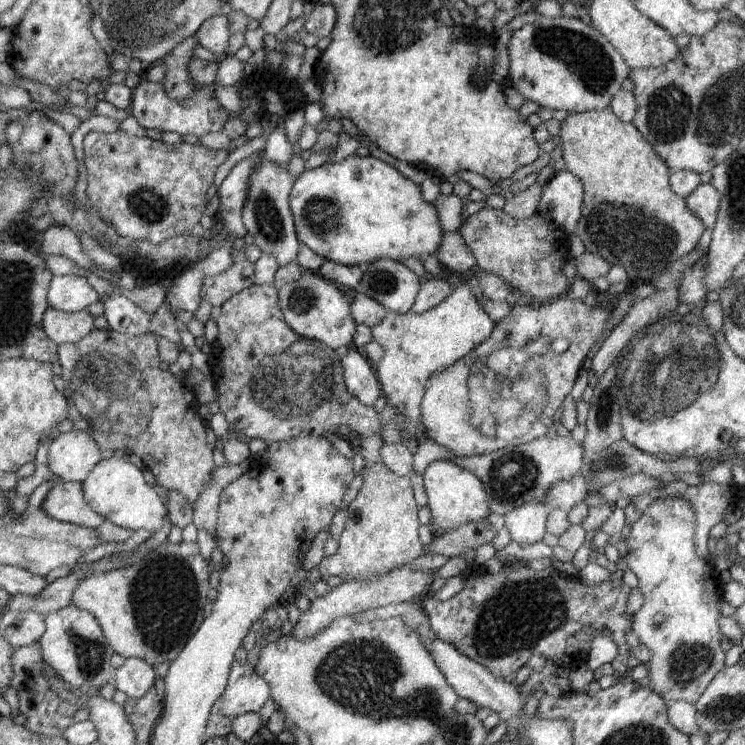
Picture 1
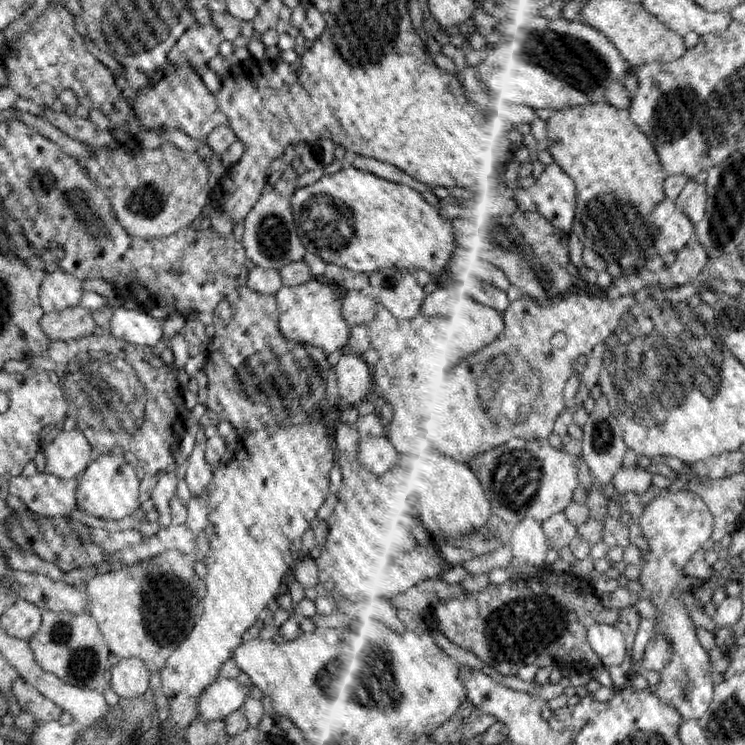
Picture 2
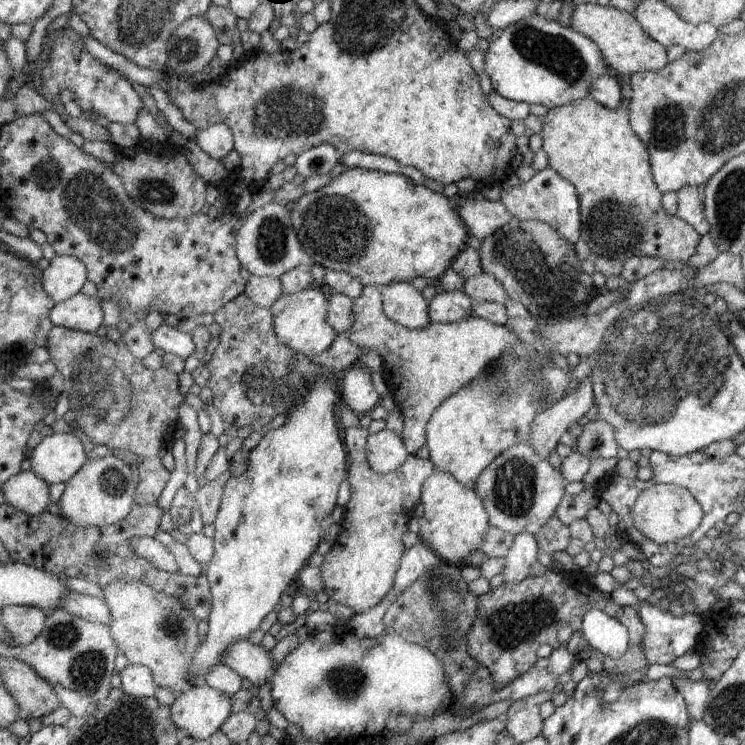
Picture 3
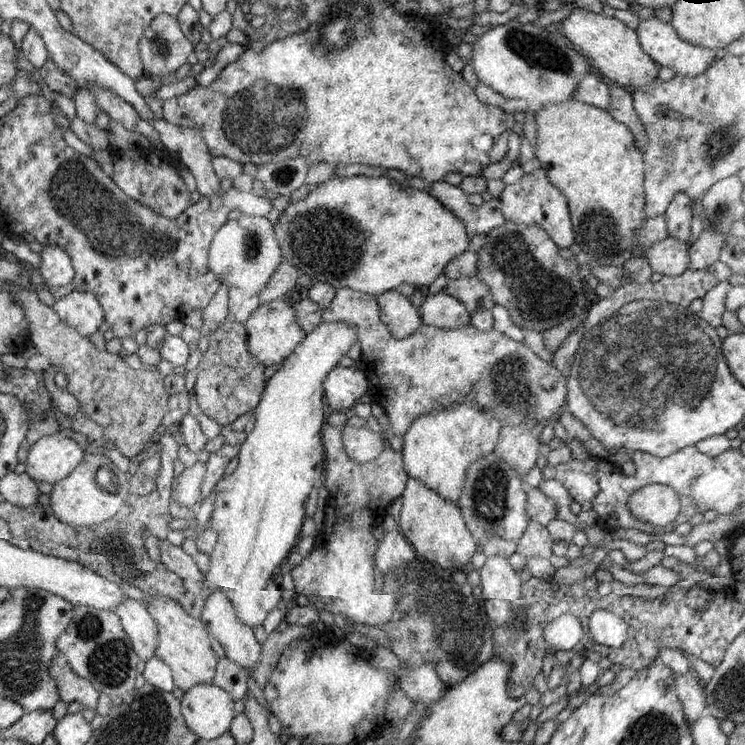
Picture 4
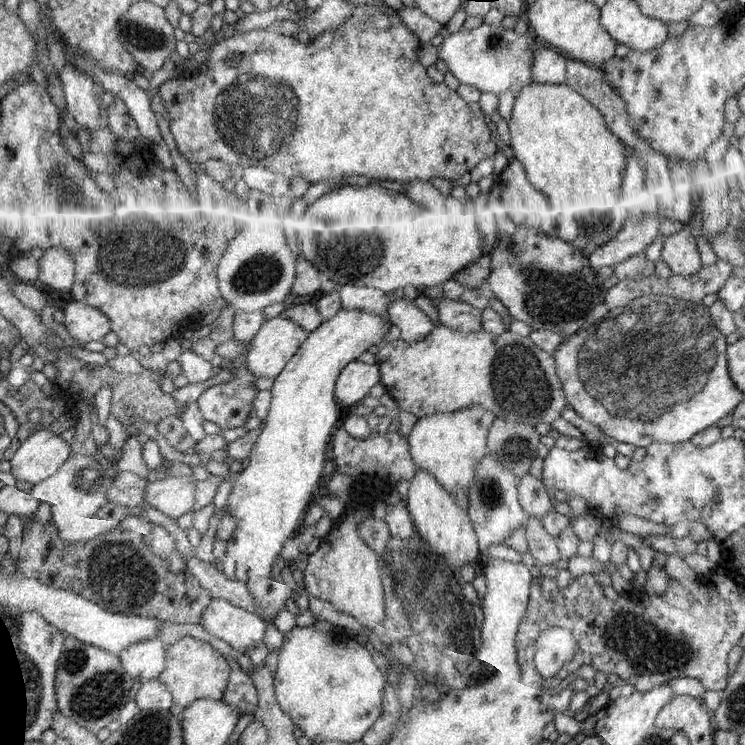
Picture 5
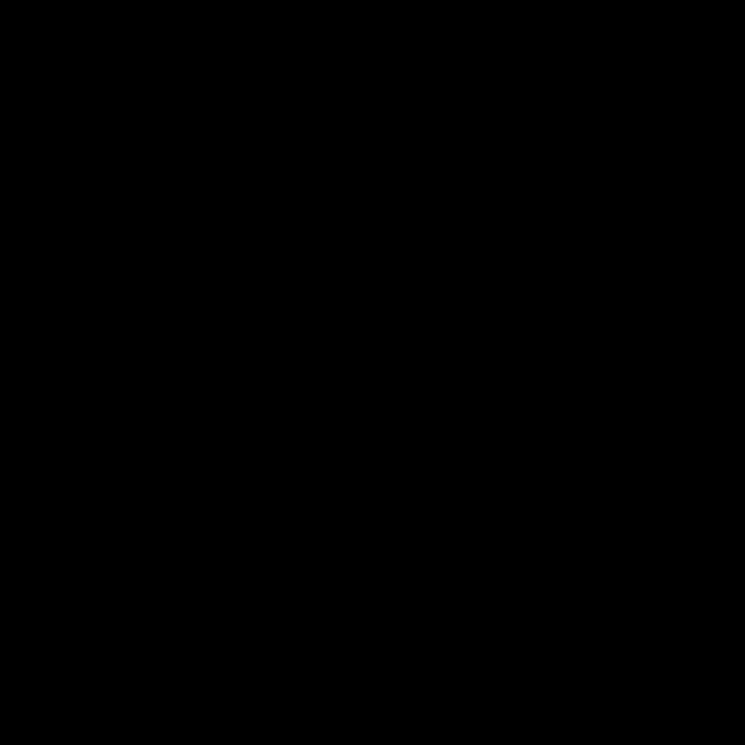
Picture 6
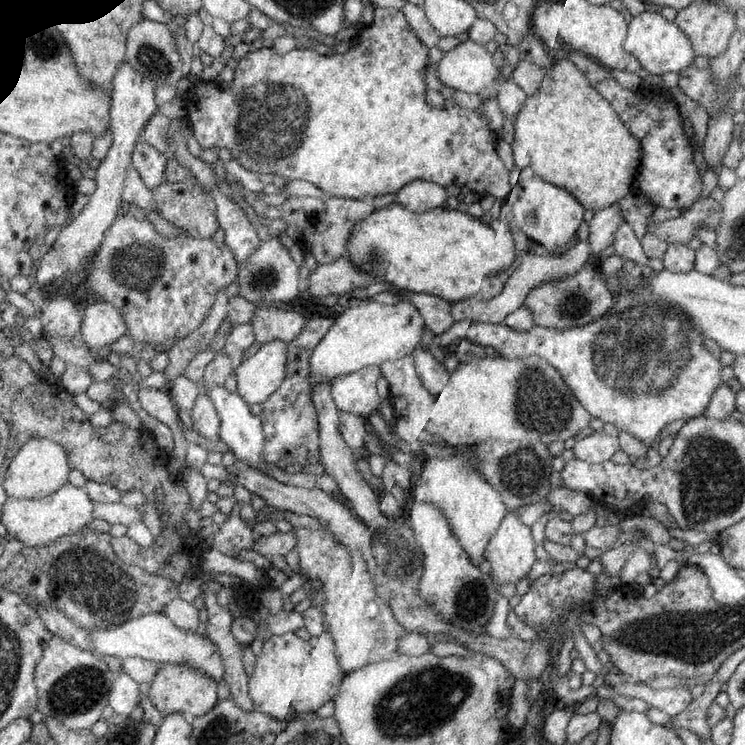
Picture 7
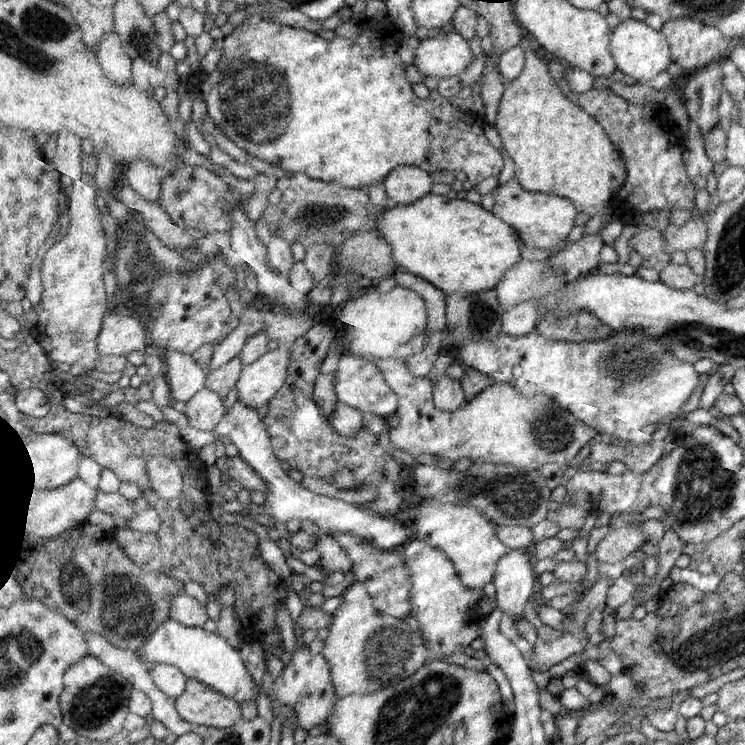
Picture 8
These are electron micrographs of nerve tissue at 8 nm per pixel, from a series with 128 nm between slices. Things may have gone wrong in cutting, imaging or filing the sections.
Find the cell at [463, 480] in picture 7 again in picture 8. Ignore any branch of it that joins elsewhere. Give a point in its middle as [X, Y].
[469, 540]

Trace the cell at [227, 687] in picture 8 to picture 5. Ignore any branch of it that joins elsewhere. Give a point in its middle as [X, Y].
[74, 615]

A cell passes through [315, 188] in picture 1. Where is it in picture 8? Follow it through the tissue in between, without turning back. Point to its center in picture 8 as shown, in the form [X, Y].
[457, 245]

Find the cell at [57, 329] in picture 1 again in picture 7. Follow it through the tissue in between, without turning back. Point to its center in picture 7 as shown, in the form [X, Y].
[104, 323]

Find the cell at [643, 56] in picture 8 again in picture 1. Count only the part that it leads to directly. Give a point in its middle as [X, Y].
[666, 7]

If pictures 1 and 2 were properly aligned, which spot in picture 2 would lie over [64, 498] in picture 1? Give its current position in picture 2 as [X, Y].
[66, 495]

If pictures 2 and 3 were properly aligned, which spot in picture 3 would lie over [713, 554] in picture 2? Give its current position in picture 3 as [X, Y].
[707, 544]

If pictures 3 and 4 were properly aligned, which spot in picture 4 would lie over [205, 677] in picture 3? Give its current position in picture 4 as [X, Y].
[217, 673]

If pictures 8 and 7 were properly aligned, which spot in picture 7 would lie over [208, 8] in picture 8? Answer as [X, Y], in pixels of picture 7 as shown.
[219, 32]

